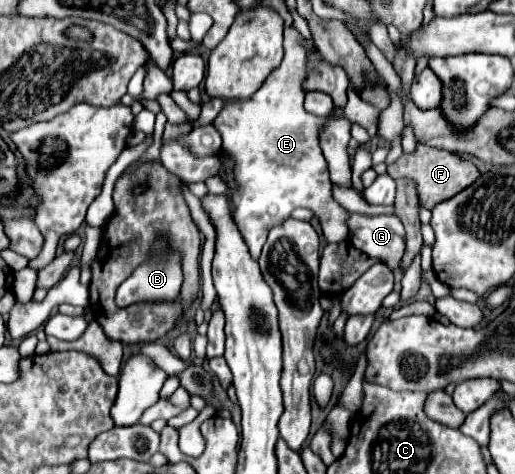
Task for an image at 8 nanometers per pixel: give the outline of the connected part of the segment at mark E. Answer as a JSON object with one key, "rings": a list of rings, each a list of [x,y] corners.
{"rings":[[[293,26],[285,28],[283,50],[285,50],[283,62],[267,76],[267,82],[263,82],[263,86],[247,100],[225,102],[219,116],[211,122],[223,138],[221,150],[233,162],[233,176],[237,184],[235,192],[229,198],[233,220],[255,260],[261,254],[263,242],[267,240],[271,226],[279,226],[281,222],[285,222],[295,208],[309,208],[309,210],[315,210],[315,214],[319,214],[319,208],[323,208],[327,202],[329,170],[319,146],[319,134],[329,118],[313,116],[303,108],[303,98],[305,98],[303,84],[309,74],[309,66],[307,66],[309,50],[305,48],[305,36],[299,34],[299,30],[295,30]]]}

